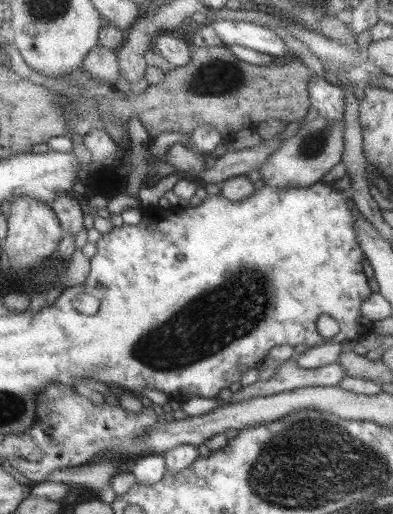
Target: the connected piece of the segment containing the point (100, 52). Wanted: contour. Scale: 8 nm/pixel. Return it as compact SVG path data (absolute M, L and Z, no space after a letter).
M97 44L86 53L81 68L98 81L113 84L119 69L116 52Z

